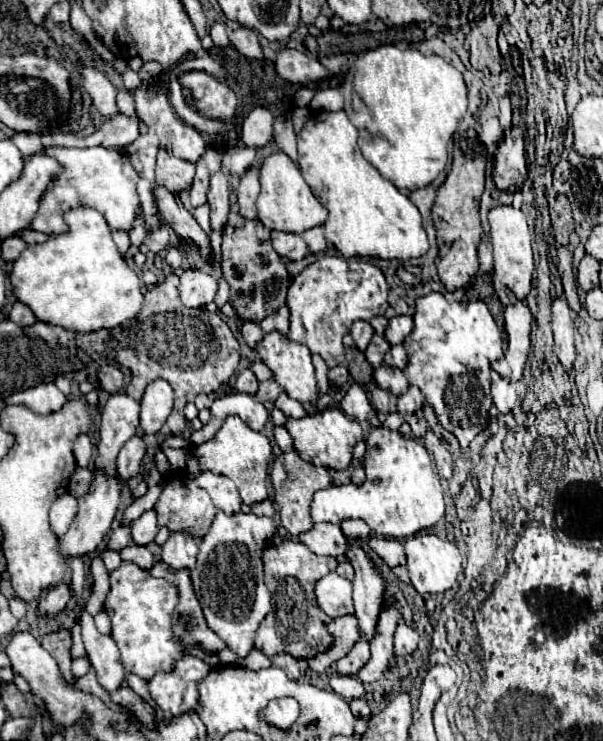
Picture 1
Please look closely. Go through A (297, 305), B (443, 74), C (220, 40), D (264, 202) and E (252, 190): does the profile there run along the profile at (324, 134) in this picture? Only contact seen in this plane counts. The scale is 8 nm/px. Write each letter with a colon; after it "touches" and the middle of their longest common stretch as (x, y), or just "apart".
A: touches (356, 256)
B: touches (378, 170)
C: apart
D: touches (314, 194)
E: apart

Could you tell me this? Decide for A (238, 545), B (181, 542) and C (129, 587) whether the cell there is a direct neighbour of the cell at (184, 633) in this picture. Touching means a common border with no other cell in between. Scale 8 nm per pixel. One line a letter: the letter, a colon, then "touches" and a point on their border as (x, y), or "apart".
A: touches (203, 612)
B: touches (171, 568)
C: touches (175, 606)

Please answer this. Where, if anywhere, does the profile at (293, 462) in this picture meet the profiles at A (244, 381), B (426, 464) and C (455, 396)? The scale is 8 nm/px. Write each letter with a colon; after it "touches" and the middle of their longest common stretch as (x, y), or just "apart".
A: apart
B: touches (312, 497)
C: apart

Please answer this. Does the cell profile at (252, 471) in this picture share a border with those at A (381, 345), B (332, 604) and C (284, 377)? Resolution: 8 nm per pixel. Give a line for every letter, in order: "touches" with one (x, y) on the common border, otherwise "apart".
A: apart
B: apart
C: apart

